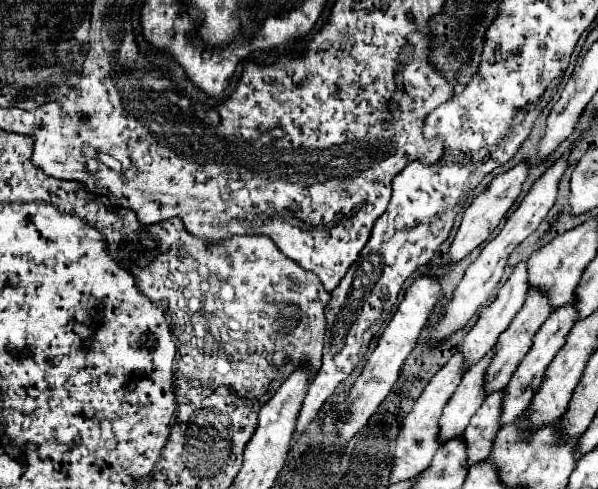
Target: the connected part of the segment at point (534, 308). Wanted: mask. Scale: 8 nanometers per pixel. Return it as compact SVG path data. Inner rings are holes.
M530 290L528 296L526 296L526 302L520 308L520 312L514 316L510 326L498 338L492 362L490 362L490 366L486 368L486 374L484 374L484 390L488 394L498 392L508 384L508 380L512 378L512 372L516 370L516 364L520 364L520 360L526 356L528 348L532 346L532 336L536 334L540 324L544 324L544 320L550 316L550 312L552 312L552 308L548 304L548 296L544 296L544 292L540 292L540 290Z

